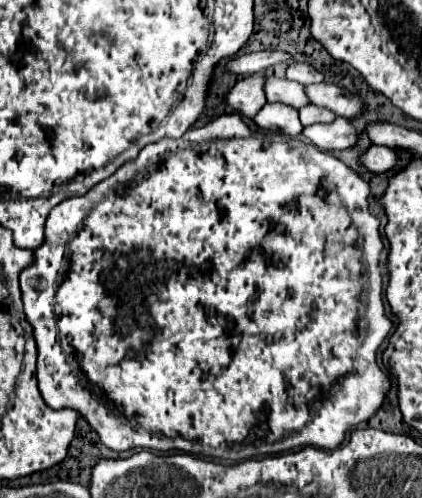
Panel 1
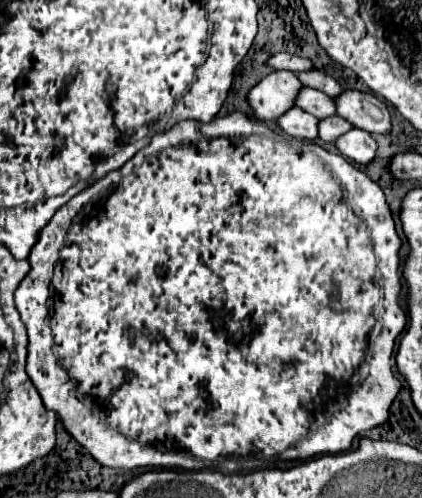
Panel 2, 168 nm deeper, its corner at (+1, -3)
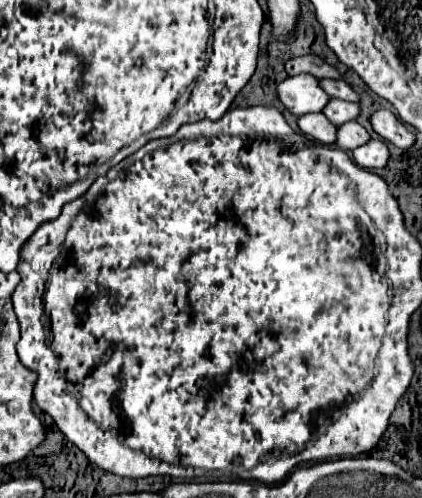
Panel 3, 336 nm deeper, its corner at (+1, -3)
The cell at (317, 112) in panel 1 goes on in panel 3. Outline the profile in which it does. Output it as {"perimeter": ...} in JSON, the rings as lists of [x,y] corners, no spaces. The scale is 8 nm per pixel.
{"perimeter":[[[346,122],[346,124],[338,126],[334,144],[348,152],[348,150],[354,150],[354,148],[366,144],[368,138],[370,138],[370,134],[358,122]]]}

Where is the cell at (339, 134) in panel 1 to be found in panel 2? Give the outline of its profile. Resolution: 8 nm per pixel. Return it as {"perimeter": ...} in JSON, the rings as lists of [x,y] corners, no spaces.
{"perimeter":[[[354,128],[352,132],[346,132],[344,136],[340,136],[334,142],[334,146],[340,150],[342,156],[346,156],[348,160],[352,160],[356,164],[370,164],[376,156],[376,148],[378,148],[374,138],[360,128]]]}

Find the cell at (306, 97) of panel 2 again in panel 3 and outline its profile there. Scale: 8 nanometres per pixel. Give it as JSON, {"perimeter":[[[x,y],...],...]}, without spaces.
{"perimeter":[[[330,98],[328,104],[324,106],[322,114],[332,122],[332,124],[344,124],[350,122],[358,116],[358,104],[356,102],[344,102],[338,98]]]}

